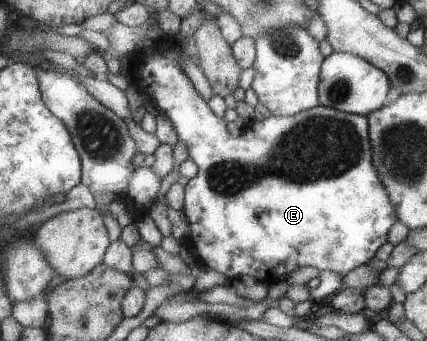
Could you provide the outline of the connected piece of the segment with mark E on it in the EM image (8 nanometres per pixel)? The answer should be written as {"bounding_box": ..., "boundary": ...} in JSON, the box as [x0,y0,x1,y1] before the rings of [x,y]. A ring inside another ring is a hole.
{"bounding_box":[132,38,400,284],"boundary":[[[170,38],[163,44],[152,50],[148,56],[140,52],[134,53],[134,70],[132,70],[132,83],[144,94],[147,99],[152,100],[155,106],[164,114],[174,126],[178,140],[186,142],[191,160],[197,165],[198,172],[194,178],[185,185],[184,202],[182,210],[189,222],[190,233],[186,238],[185,246],[196,252],[197,260],[201,262],[203,269],[211,268],[220,272],[228,279],[237,279],[240,276],[253,276],[267,284],[283,281],[298,268],[313,266],[321,272],[332,270],[348,274],[354,268],[366,264],[376,256],[376,252],[388,242],[388,232],[390,228],[400,220],[397,207],[394,206],[390,192],[386,190],[385,183],[382,182],[381,175],[378,174],[377,167],[374,166],[374,146],[371,140],[371,126],[368,115],[355,115],[345,113],[341,110],[318,105],[310,110],[305,110],[294,116],[270,115],[262,121],[253,120],[245,126],[239,136],[234,136],[228,130],[228,122],[224,117],[216,116],[212,108],[208,106],[208,101],[202,93],[194,86],[190,76],[182,70],[180,66],[180,56],[184,56],[184,50],[176,38]]]}

